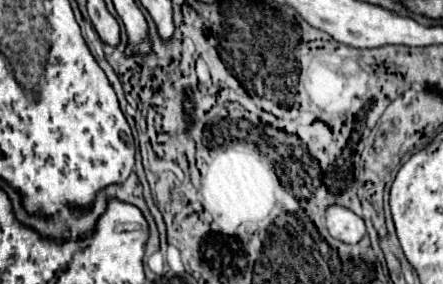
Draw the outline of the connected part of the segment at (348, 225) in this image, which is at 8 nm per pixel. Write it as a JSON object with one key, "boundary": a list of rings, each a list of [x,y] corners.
{"boundary":[[[341,205],[327,207],[325,219],[327,219],[327,231],[343,243],[357,243],[365,235],[363,219],[347,207]]]}

